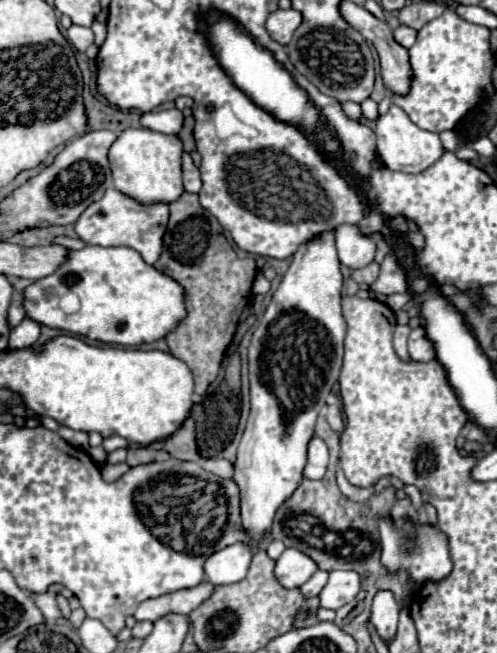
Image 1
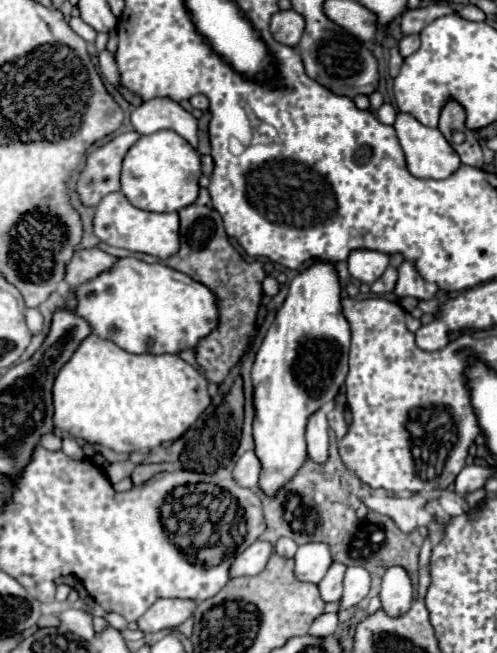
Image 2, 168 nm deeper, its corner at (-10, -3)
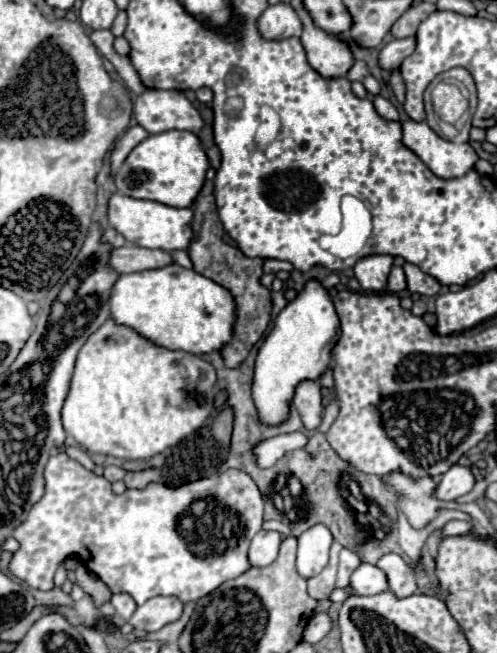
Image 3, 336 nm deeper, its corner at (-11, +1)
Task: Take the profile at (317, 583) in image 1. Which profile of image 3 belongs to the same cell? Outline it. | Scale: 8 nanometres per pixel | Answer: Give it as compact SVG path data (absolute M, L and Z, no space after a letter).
M344 548L340 552L340 564L338 564L338 578L336 578L336 586L338 588L346 588L350 584L350 576L352 572L362 564L362 560L356 556L356 552Z

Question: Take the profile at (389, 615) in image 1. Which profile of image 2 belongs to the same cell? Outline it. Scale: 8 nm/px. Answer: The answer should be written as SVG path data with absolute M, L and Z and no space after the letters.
M399 566L387 568L379 598L383 604L383 612L387 612L387 616L403 616L409 612L413 600L413 588L403 568Z

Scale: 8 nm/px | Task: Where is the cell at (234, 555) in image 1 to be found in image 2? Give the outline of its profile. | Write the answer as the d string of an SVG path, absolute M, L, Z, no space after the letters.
M261 540L253 542L245 552L241 552L239 556L235 556L235 560L231 564L229 576L231 578L257 576L265 568L271 552L273 552L273 546L269 542L261 542Z

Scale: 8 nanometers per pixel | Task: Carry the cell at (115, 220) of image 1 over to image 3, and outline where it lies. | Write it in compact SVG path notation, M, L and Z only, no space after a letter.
M114 194L108 204L110 224L130 242L144 248L160 248L166 252L186 250L192 240L192 210L190 208L172 208L152 200L138 200L122 194Z

